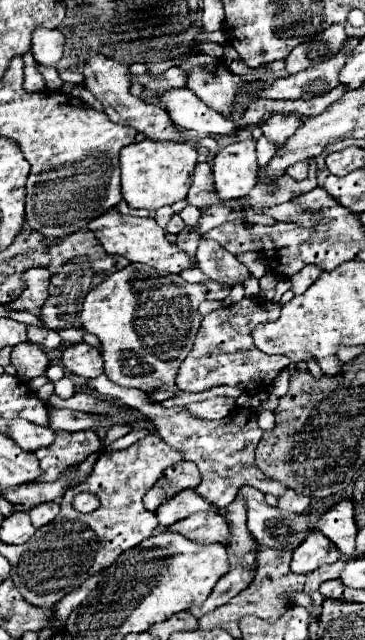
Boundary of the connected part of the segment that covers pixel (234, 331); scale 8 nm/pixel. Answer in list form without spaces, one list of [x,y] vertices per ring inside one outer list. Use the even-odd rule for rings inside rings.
[[[244,297],[242,301],[238,301],[234,305],[208,313],[202,319],[200,331],[194,341],[194,349],[182,361],[180,373],[176,377],[178,389],[206,391],[216,385],[232,385],[232,387],[240,387],[242,391],[260,391],[260,383],[270,385],[272,377],[274,377],[272,373],[280,373],[282,369],[286,369],[290,359],[282,357],[282,355],[260,353],[250,339],[250,329],[254,329],[260,323],[276,321],[280,317],[280,309],[282,309],[280,303],[274,303],[274,301],[268,301],[262,297]],[[244,335],[248,335],[248,339]],[[220,343],[224,347],[220,347]]]

